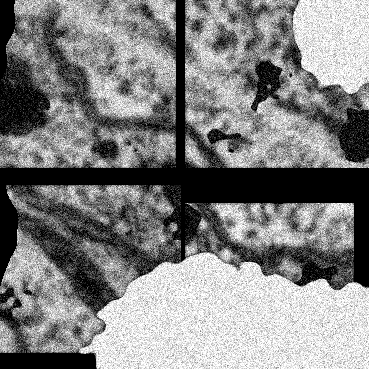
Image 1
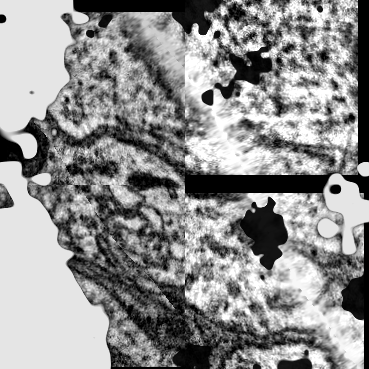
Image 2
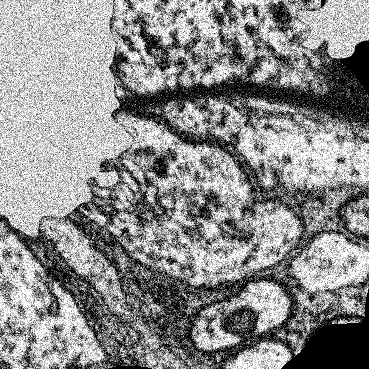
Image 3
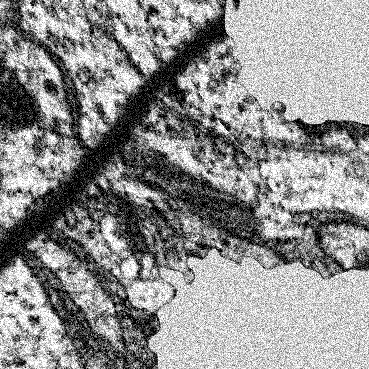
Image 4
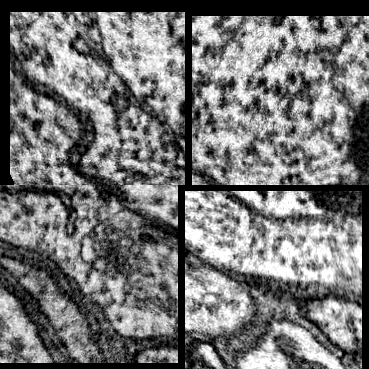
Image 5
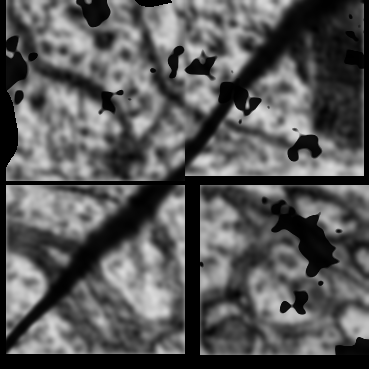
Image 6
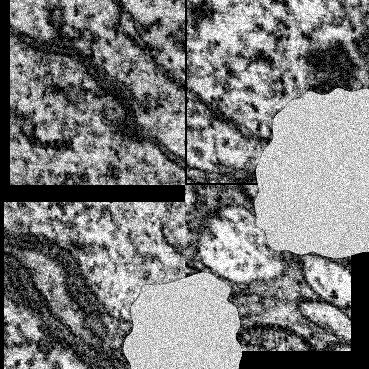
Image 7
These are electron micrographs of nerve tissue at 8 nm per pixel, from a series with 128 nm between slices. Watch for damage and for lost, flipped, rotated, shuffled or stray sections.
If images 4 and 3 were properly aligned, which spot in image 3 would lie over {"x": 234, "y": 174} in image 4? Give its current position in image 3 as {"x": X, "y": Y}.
{"x": 214, "y": 121}

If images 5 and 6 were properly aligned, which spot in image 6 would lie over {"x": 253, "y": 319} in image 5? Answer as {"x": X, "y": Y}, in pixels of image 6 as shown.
{"x": 280, "y": 257}

